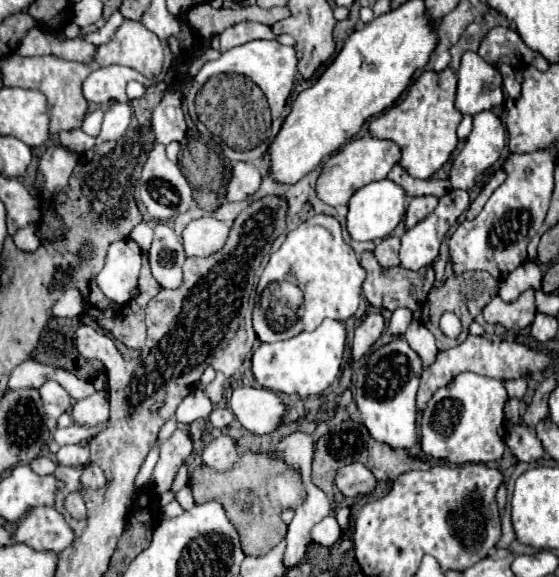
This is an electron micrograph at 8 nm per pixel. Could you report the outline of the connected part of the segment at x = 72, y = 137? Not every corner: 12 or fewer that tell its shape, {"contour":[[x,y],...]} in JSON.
{"contour":[[80,128],[66,134],[66,146],[76,154],[90,150],[96,140]]}

